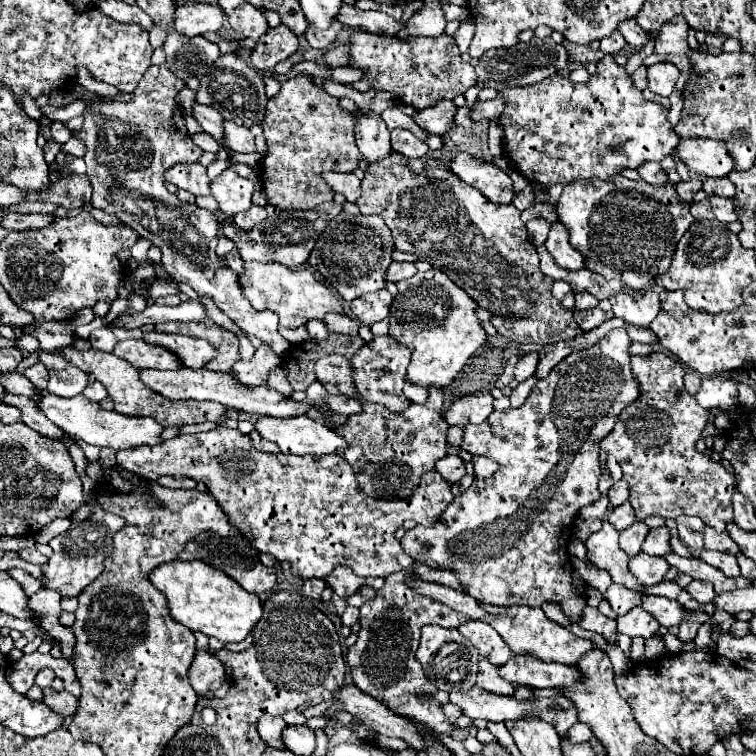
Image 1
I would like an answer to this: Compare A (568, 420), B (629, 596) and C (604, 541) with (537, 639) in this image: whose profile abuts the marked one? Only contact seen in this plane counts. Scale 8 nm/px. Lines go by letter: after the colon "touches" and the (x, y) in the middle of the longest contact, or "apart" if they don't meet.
A: touches (512, 605)
B: apart
C: apart

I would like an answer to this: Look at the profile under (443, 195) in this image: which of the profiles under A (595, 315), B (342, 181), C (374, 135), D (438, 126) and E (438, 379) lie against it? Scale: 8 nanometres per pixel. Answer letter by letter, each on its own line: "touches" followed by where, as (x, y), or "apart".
A: touches (576, 322)
B: touches (361, 191)
C: touches (381, 159)
D: apart
E: touches (456, 284)

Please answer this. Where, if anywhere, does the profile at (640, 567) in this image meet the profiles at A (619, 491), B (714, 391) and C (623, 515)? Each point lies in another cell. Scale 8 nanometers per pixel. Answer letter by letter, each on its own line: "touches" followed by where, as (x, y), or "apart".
A: apart
B: apart
C: apart

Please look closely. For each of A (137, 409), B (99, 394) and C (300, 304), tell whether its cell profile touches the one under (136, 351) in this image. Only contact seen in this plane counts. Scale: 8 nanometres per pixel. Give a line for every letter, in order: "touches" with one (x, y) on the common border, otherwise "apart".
A: touches (125, 360)
B: apart
C: apart

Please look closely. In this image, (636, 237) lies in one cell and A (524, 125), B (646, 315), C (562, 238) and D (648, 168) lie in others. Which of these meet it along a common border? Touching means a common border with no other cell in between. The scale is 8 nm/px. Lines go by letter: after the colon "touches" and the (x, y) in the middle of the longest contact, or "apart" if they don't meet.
A: touches (593, 177)
B: touches (632, 291)
C: touches (570, 241)
D: touches (654, 184)

